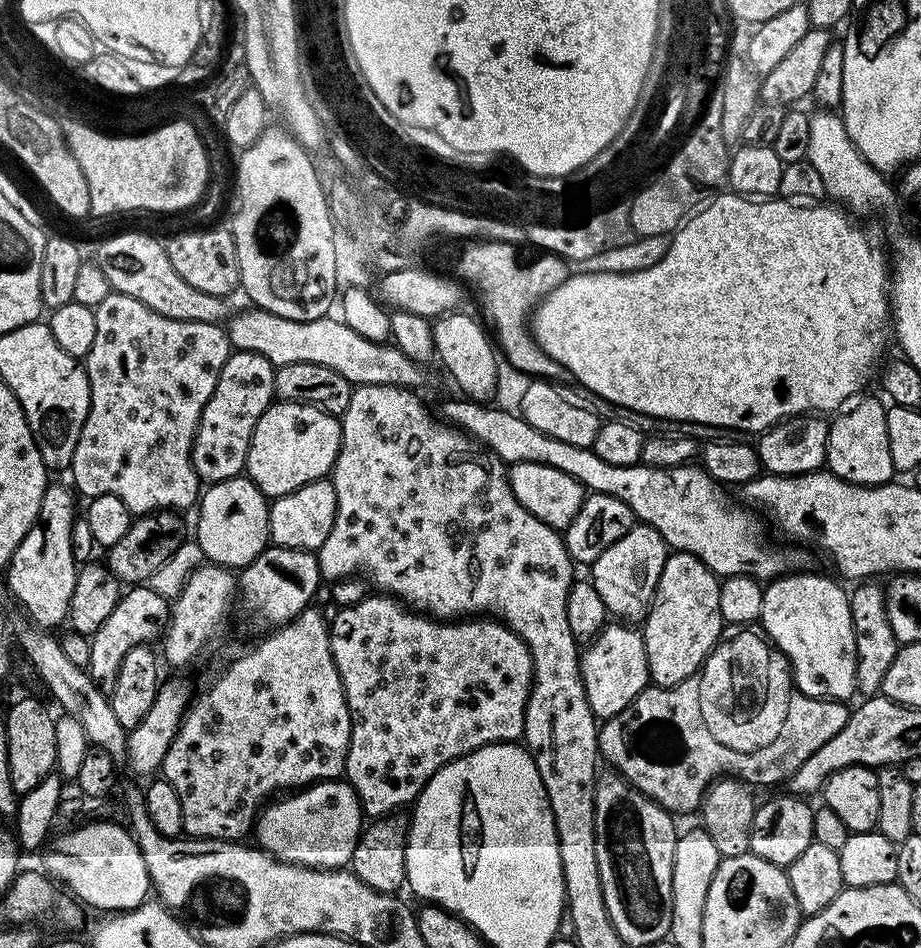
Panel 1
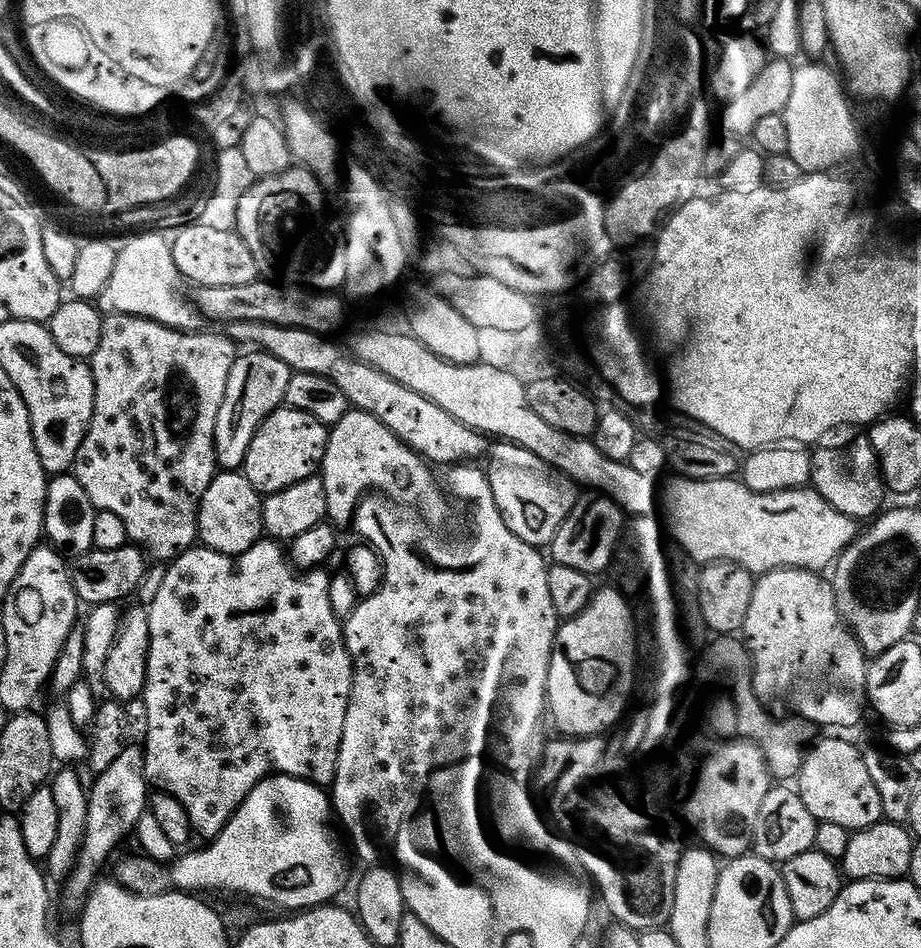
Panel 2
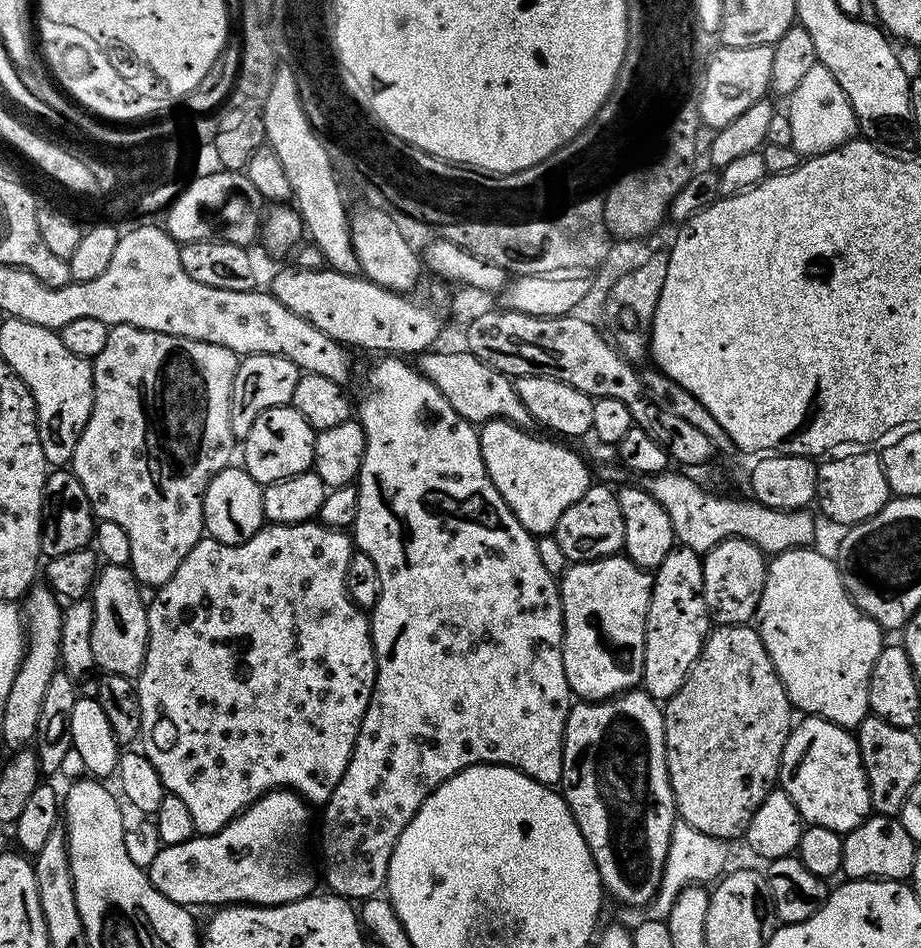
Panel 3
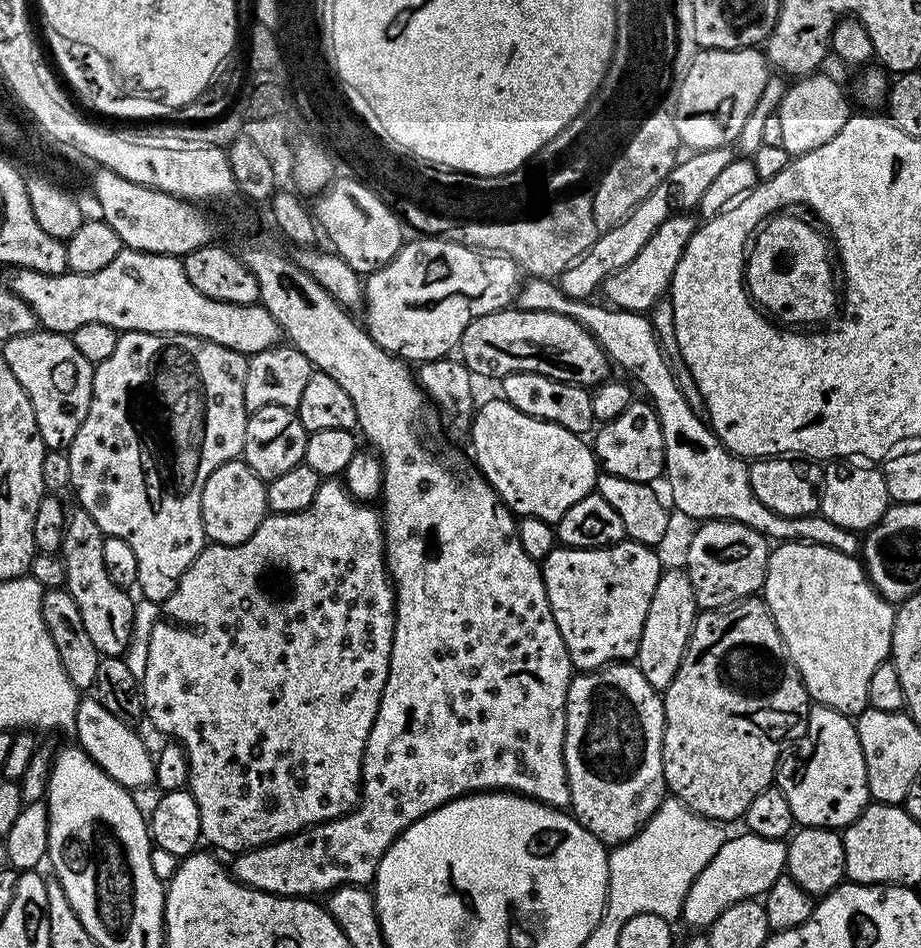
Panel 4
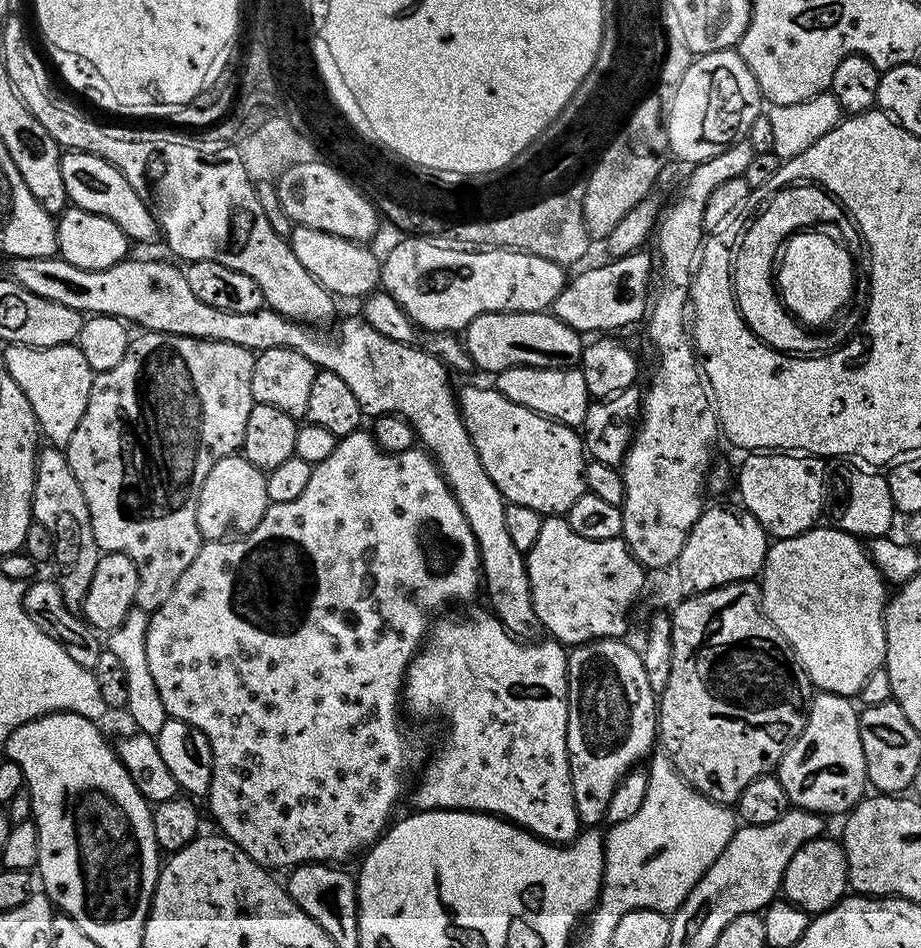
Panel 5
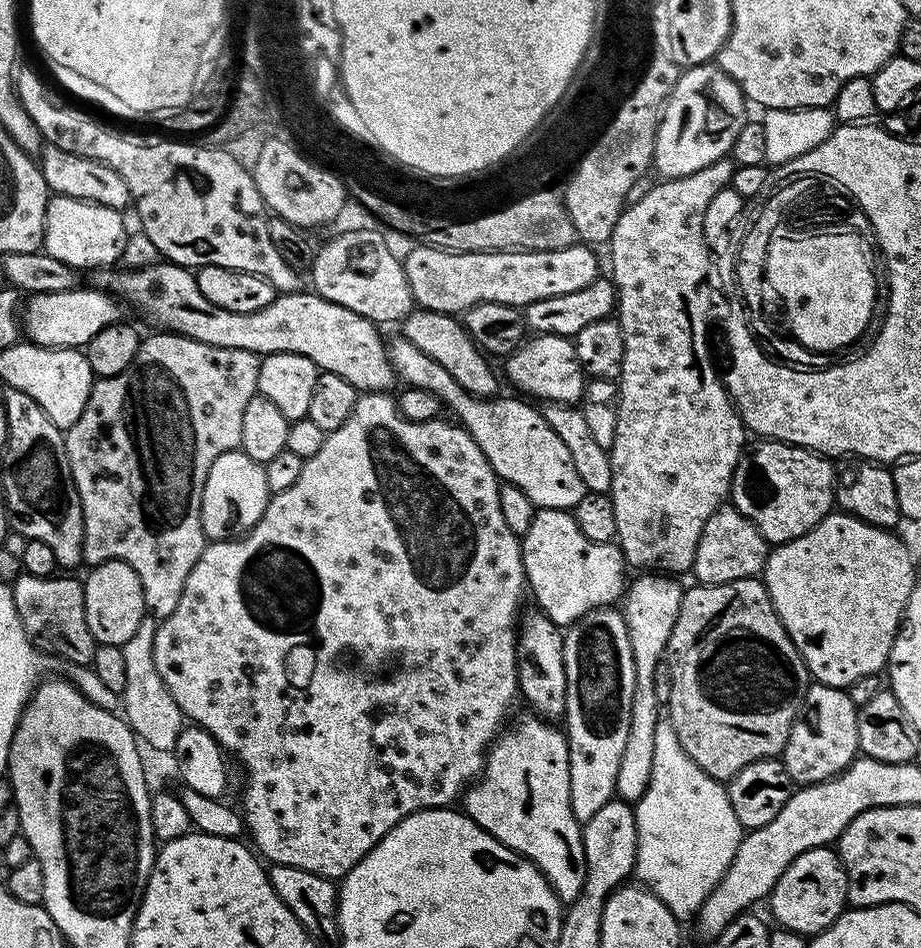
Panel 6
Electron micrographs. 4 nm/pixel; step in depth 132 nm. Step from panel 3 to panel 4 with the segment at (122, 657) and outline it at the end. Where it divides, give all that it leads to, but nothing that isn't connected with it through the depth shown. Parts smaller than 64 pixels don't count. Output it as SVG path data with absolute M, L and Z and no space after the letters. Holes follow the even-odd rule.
M76 506L73 509L68 512L68 521L64 527L64 537L59 551L64 561L64 588L72 595L74 602L78 602L78 610L82 610L82 623L86 625L86 630L101 656L123 656L131 642L135 608L133 597L128 597L127 587L116 584L114 578L106 574L106 562L102 558L105 535L98 522L94 522L94 518L90 518L90 514L86 514L84 508Z

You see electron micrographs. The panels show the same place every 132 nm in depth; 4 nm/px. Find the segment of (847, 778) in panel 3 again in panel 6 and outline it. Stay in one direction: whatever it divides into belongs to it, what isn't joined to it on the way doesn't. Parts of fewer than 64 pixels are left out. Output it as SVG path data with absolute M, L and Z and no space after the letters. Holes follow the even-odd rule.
M819 682L809 687L782 753L784 769L793 782L800 786L821 783L851 766L860 752L857 711L845 689Z

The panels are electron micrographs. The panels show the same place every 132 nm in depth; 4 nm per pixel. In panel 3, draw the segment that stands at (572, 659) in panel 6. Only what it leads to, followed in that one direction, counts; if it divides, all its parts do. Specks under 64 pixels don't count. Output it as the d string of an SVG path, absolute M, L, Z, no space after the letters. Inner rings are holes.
M643 690L622 692L619 696L613 696L611 700L573 703L572 707L568 709L568 721L564 731L564 761L562 762L562 778L558 788L572 812L572 817L578 826L578 830L582 830L582 838L586 838L586 846L596 863L603 891L607 895L609 892L620 904L629 904L632 908L643 909L656 897L656 892L660 888L666 854L670 846L670 834L672 833L672 827L678 823L676 799L672 793L670 778L668 777L668 767L666 766L663 707Z

